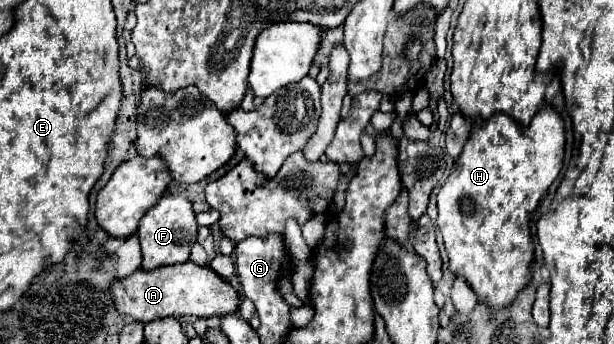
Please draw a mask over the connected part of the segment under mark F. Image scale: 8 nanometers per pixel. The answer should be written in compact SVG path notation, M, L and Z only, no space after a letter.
M163 195L161 201L151 207L145 217L139 223L137 229L139 241L141 241L141 251L143 251L143 271L153 271L163 265L175 265L175 263L185 263L189 261L189 251L193 243L197 241L197 223L195 223L195 213L191 203L187 201L185 195Z

